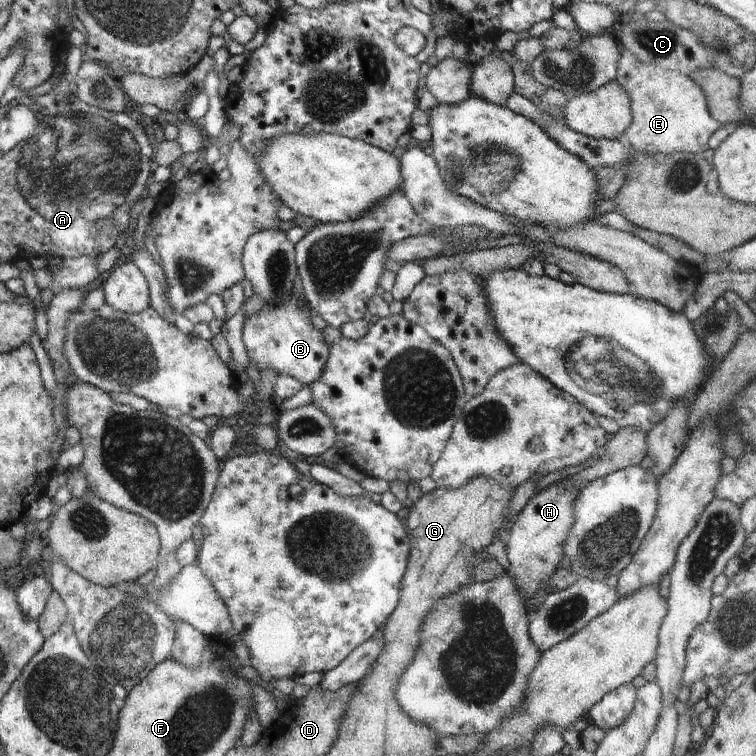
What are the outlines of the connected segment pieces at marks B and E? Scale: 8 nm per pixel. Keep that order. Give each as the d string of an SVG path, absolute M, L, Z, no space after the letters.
M291 297L280 306L264 305L258 312L246 317L242 326L242 342L246 348L246 354L250 362L260 370L272 369L280 374L291 376L301 382L302 385L309 385L318 380L327 366L329 356L329 345L324 341L322 330L316 329L312 324L312 316L302 308L301 302L296 297Z
M623 48L617 64L617 82L620 88L630 96L631 121L630 126L624 131L623 141L629 147L629 154L636 156L642 152L648 154L672 154L672 152L688 152L702 155L709 149L708 138L722 127L722 124L712 118L706 96L690 76L676 70L664 70L652 64L642 64L630 50Z

